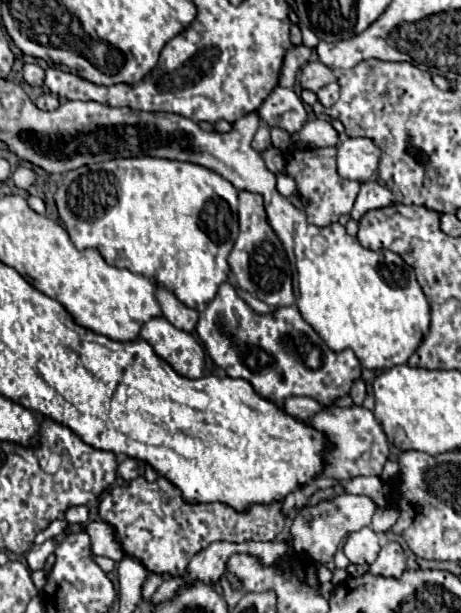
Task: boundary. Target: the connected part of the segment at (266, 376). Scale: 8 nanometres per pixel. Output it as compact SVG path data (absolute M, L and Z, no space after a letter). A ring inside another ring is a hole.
M228 282L220 286L218 296L200 314L196 332L210 358L220 368L224 368L230 378L242 378L250 382L254 386L254 392L266 400L284 402L290 396L308 396L318 400L322 406L330 406L338 398L346 396L350 392L350 386L360 378L360 362L354 352L342 350L336 354L324 342L320 348L320 336L312 330L310 324L304 322L296 306L286 306L272 314L256 314Z

